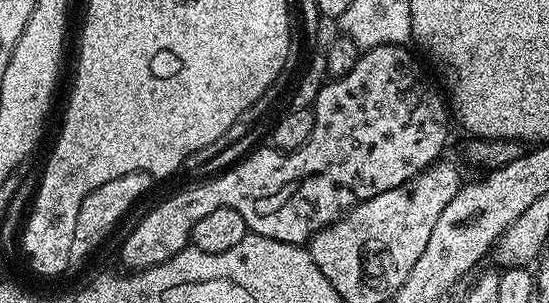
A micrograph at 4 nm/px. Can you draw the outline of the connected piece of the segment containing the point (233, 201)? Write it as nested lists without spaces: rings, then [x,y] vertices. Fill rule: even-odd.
[[[388,44],[362,51],[353,69],[345,76],[324,83],[312,106],[315,126],[311,130],[311,138],[302,148],[284,153],[266,146],[251,153],[246,160],[239,161],[234,168],[227,169],[222,176],[193,184],[167,197],[162,204],[154,203],[130,236],[119,245],[126,269],[150,268],[175,258],[175,254],[190,247],[195,222],[211,214],[211,210],[220,208],[239,210],[250,233],[275,238],[279,242],[304,245],[320,228],[334,224],[357,204],[395,186],[403,186],[403,182],[428,168],[444,153],[441,151],[449,136],[451,116],[442,93],[433,89],[432,82],[425,77],[424,70],[417,65],[409,50],[400,44]]]

